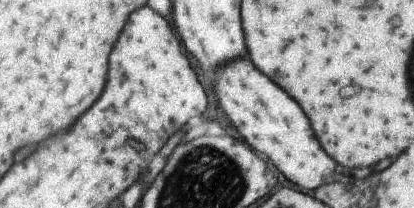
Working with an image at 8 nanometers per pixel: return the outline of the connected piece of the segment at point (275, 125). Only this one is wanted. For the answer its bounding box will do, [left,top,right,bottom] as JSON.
[213,56,350,191]

